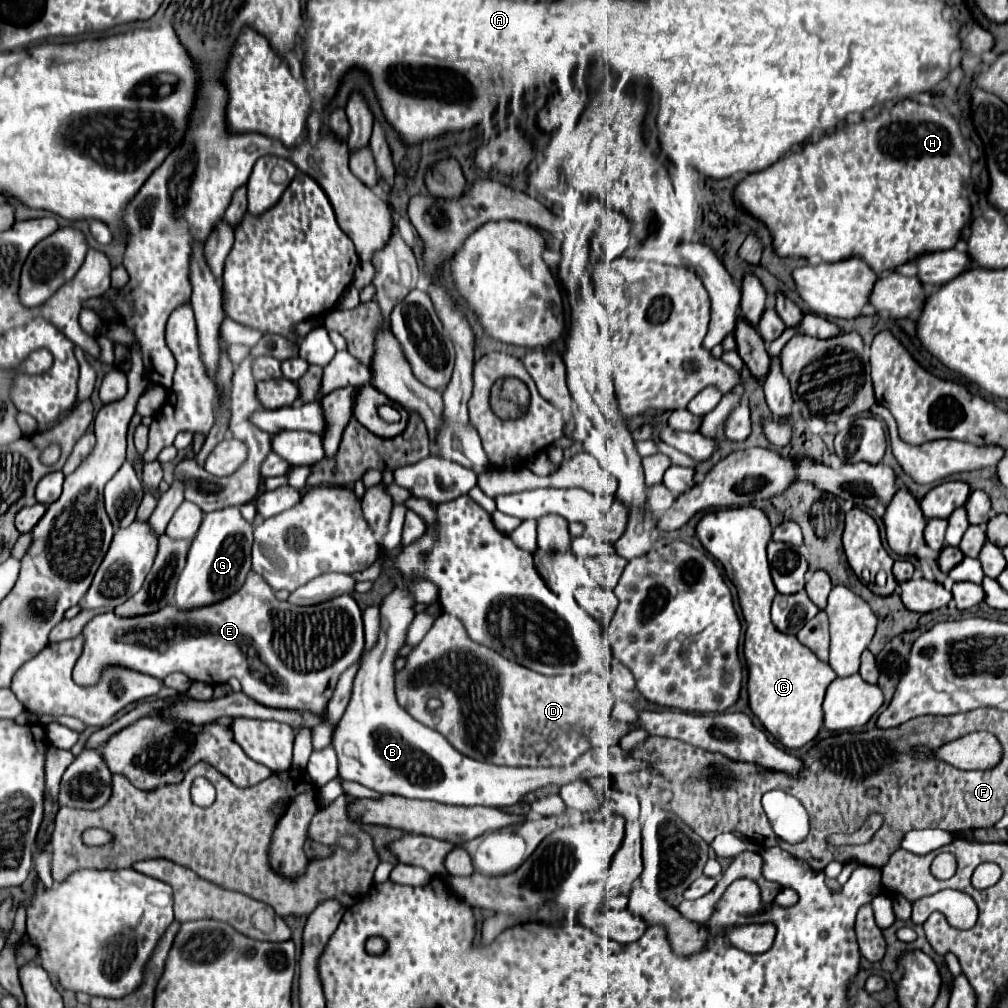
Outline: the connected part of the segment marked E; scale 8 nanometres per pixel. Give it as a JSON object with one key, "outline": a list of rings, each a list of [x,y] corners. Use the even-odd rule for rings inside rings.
{"outline":[[[249,571],[247,581],[237,593],[219,603],[191,611],[181,611],[175,605],[167,605],[157,613],[139,617],[117,617],[115,613],[103,613],[85,625],[83,635],[85,649],[73,671],[73,679],[79,685],[95,685],[101,669],[109,665],[125,665],[129,669],[149,673],[157,679],[165,679],[169,673],[179,671],[185,673],[191,681],[201,681],[207,685],[221,685],[235,677],[243,685],[243,693],[265,707],[297,711],[305,709],[315,715],[327,711],[339,675],[359,661],[359,655],[365,647],[361,609],[351,595],[341,595],[311,607],[301,607],[275,599],[271,587],[255,571]]]}

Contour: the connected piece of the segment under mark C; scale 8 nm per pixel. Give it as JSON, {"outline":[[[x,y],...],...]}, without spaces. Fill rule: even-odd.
{"outline":[[[733,507],[733,509],[721,509],[707,513],[697,523],[697,537],[703,543],[703,547],[721,561],[725,567],[727,577],[733,581],[739,593],[739,603],[743,609],[743,617],[747,623],[745,631],[745,657],[749,667],[749,707],[755,713],[755,717],[763,723],[763,727],[787,749],[801,749],[809,741],[813,741],[821,727],[823,727],[823,697],[827,687],[837,679],[835,671],[829,663],[823,663],[813,651],[809,651],[805,645],[797,641],[795,635],[785,635],[775,629],[771,623],[771,603],[777,595],[777,589],[771,581],[771,569],[767,561],[767,543],[771,541],[771,523],[769,517],[759,507]]]}

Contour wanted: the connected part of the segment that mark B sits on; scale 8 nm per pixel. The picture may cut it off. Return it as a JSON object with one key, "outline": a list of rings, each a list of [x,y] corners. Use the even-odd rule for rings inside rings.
{"outline":[[[405,585],[395,587],[381,603],[381,633],[377,643],[363,653],[359,671],[353,679],[351,699],[343,713],[343,717],[337,721],[337,727],[333,731],[333,749],[337,753],[339,761],[339,777],[347,781],[357,781],[377,793],[393,793],[409,799],[429,799],[439,801],[447,805],[487,805],[487,807],[509,807],[519,803],[527,793],[537,791],[547,785],[565,785],[575,779],[591,779],[601,777],[603,769],[595,759],[593,751],[583,753],[575,763],[565,767],[499,767],[491,763],[475,761],[457,749],[437,731],[429,729],[427,725],[415,721],[399,703],[395,697],[395,659],[401,647],[405,647],[409,625],[415,617],[415,597]]]}

